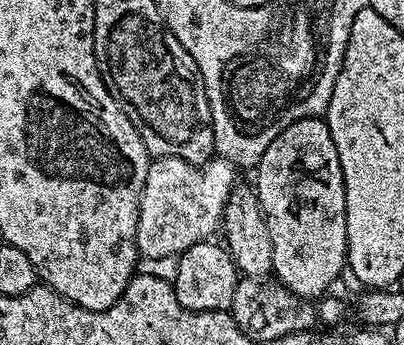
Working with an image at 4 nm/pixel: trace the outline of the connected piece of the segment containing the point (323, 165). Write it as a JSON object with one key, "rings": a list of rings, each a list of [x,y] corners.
{"rings":[[[307,116],[298,119],[272,136],[271,143],[255,168],[256,195],[269,225],[273,241],[273,275],[278,282],[302,299],[314,300],[342,271],[347,262],[347,206],[344,175],[341,173],[337,147],[324,118]]]}

